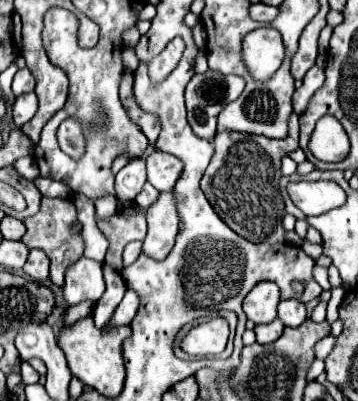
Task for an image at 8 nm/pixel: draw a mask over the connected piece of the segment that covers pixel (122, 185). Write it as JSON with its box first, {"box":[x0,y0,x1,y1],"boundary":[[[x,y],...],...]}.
{"box":[116,157,146,201],"boundary":[[[142,157],[132,159],[116,175],[116,197],[118,201],[134,201],[146,183],[146,161]]]}

